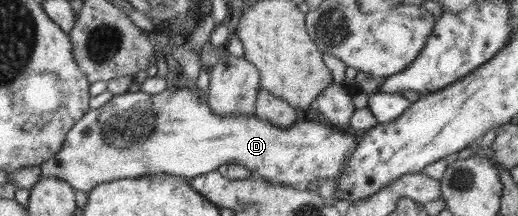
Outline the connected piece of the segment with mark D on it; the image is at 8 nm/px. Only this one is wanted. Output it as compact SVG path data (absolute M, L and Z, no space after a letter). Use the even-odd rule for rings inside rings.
M134 81L127 92L113 95L106 105L86 112L67 133L60 151L39 165L41 175L61 179L74 189L88 193L99 183L117 179L154 174L170 174L176 178L189 179L217 170L226 164L236 164L247 167L251 173L259 173L265 181L278 181L278 184L292 185L304 190L308 183L316 182L317 179L336 181L356 147L357 138L360 138L360 134L352 130L338 130L313 120L281 128L256 115L215 114L207 101L186 87L170 86L154 95L140 90L141 86Z

